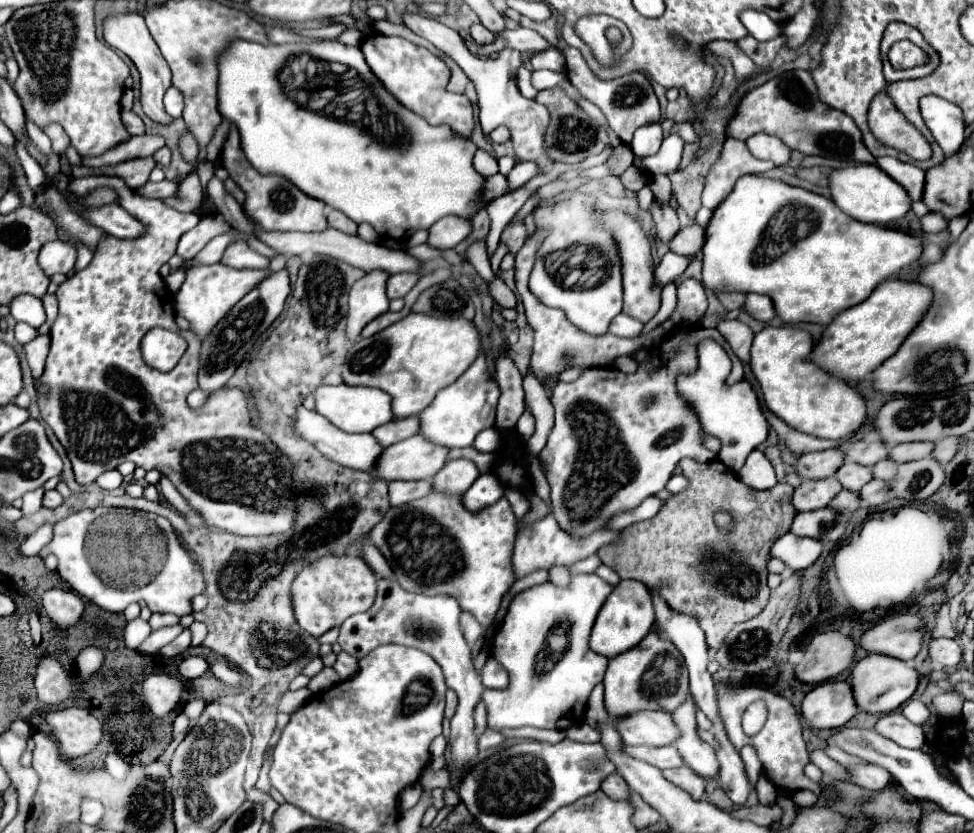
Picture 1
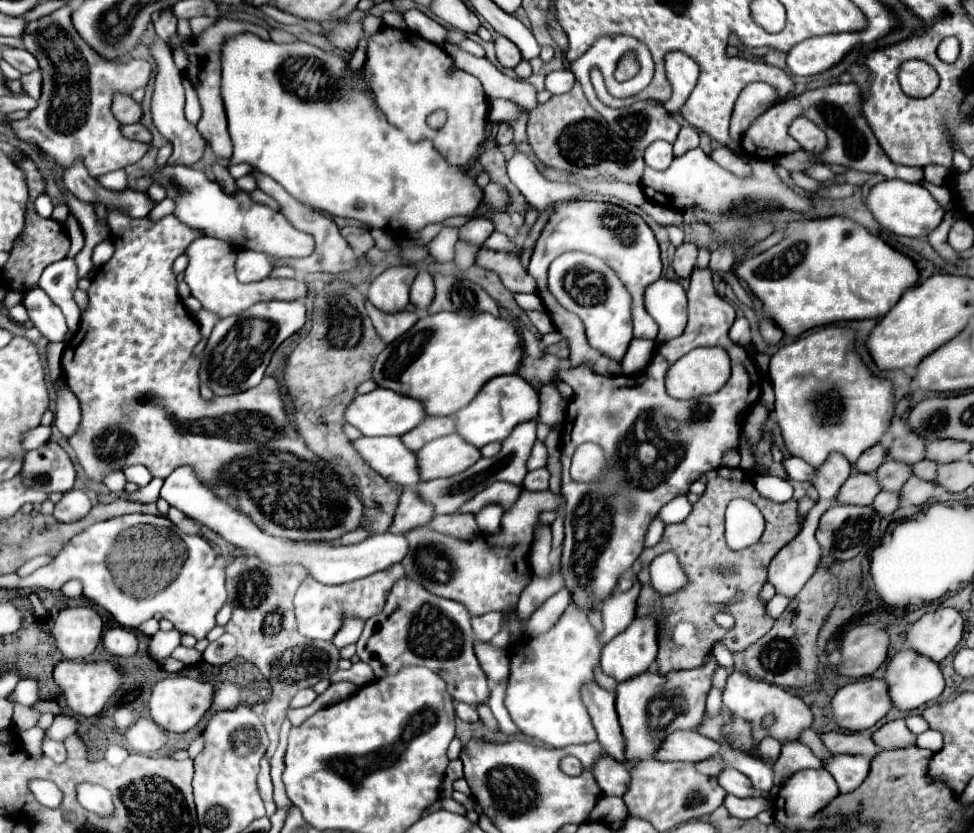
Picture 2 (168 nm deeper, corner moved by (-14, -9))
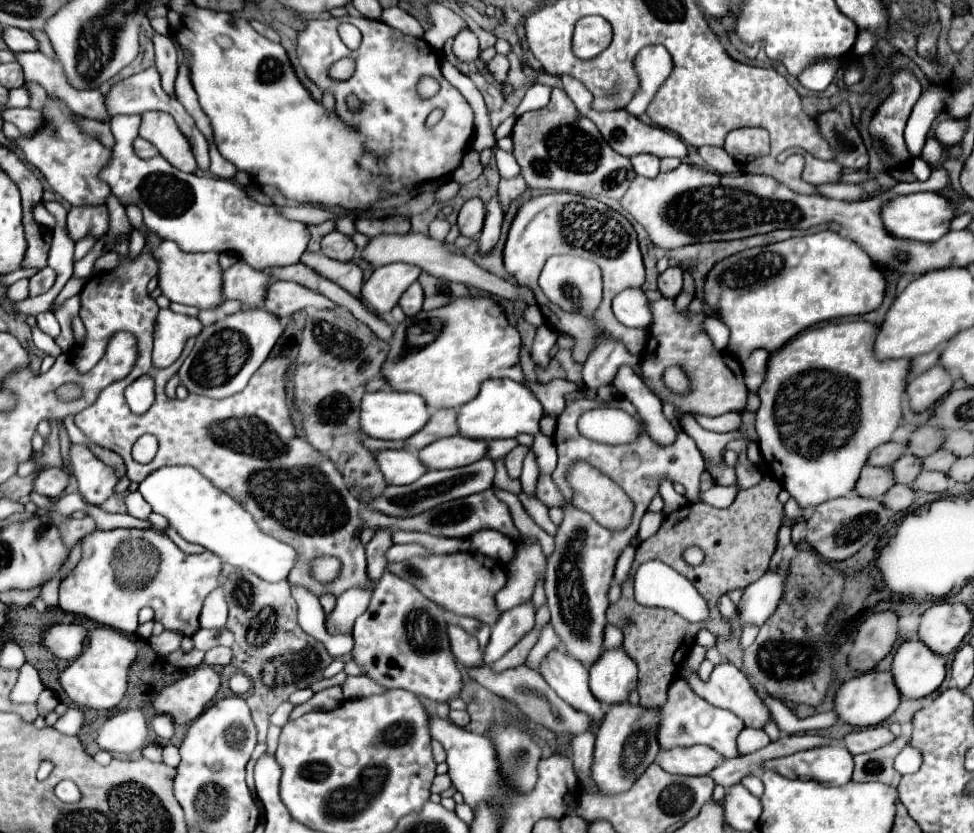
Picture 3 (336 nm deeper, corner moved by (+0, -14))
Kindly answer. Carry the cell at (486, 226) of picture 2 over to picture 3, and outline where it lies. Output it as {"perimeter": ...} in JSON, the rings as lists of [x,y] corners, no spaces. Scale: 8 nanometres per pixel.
{"perimeter":[[[480,199],[466,201],[462,205],[460,213],[458,213],[458,229],[460,229],[460,235],[474,239],[482,231],[484,215],[486,215],[486,209],[484,209],[484,203]]]}

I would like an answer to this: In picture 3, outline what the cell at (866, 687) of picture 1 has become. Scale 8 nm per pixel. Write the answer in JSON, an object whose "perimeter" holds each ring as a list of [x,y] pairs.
{"perimeter":[[[904,641],[892,659],[890,673],[902,699],[922,699],[942,685],[946,667],[944,659],[922,643]]]}

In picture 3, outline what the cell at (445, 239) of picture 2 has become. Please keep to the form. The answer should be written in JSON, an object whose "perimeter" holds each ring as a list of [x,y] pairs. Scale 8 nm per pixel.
{"perimeter":[[[434,219],[430,223],[430,237],[432,239],[438,239],[438,241],[444,241],[446,235],[450,231],[450,223],[446,219]]]}

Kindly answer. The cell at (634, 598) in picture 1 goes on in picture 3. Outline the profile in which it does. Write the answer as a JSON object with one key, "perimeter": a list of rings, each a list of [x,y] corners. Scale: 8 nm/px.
{"perimeter":[[[624,647],[604,649],[590,667],[590,691],[604,705],[628,701],[630,691],[636,687],[638,667]]]}

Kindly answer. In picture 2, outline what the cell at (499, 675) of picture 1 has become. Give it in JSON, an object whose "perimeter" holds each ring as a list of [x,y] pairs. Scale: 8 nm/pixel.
{"perimeter":[[[474,642],[474,654],[480,662],[480,668],[492,682],[506,680],[510,676],[510,656],[502,648],[494,648],[490,642]]]}

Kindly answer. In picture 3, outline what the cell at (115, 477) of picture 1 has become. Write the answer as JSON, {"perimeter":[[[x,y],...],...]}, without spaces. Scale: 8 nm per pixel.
{"perimeter":[[[70,443],[70,463],[80,485],[80,495],[90,505],[102,505],[114,491],[118,477],[110,467],[92,455],[86,445]]]}

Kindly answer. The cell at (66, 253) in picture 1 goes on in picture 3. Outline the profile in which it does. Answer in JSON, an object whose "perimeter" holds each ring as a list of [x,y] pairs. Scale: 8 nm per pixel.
{"perimeter":[[[50,267],[40,269],[32,279],[30,279],[30,295],[40,295],[46,293],[56,281],[56,273]]]}

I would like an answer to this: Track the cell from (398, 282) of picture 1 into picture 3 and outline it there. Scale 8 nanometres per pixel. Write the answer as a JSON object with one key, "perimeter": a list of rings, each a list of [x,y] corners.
{"perimeter":[[[416,281],[416,283],[412,283],[412,285],[402,293],[398,305],[402,307],[402,311],[404,311],[408,317],[412,317],[412,315],[416,315],[416,313],[422,309],[422,301],[424,301],[422,287],[420,287],[420,283]]]}

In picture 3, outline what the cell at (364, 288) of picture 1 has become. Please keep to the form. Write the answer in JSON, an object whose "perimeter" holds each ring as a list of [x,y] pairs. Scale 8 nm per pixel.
{"perimeter":[[[392,263],[374,269],[372,277],[362,287],[364,303],[376,313],[388,313],[400,299],[400,295],[418,279],[420,267],[408,263]]]}

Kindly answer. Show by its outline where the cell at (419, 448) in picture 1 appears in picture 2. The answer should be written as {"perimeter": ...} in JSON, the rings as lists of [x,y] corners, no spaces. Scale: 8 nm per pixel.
{"perimeter":[[[458,434],[436,438],[418,452],[420,476],[422,480],[448,478],[470,468],[480,456],[480,450],[470,446],[464,438],[458,438]]]}

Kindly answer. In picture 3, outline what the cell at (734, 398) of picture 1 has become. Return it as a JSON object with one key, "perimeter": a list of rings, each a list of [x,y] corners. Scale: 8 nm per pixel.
{"perimeter":[[[678,365],[668,367],[662,375],[662,381],[674,395],[686,395],[690,391],[690,379],[688,379],[686,371]]]}

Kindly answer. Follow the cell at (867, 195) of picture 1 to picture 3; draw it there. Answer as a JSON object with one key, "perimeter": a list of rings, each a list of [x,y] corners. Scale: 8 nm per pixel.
{"perimeter":[[[910,193],[910,195],[898,195],[890,199],[882,207],[880,217],[886,231],[894,237],[916,239],[916,241],[936,241],[944,233],[948,233],[950,221],[954,219],[954,207],[946,197],[938,193]]]}

